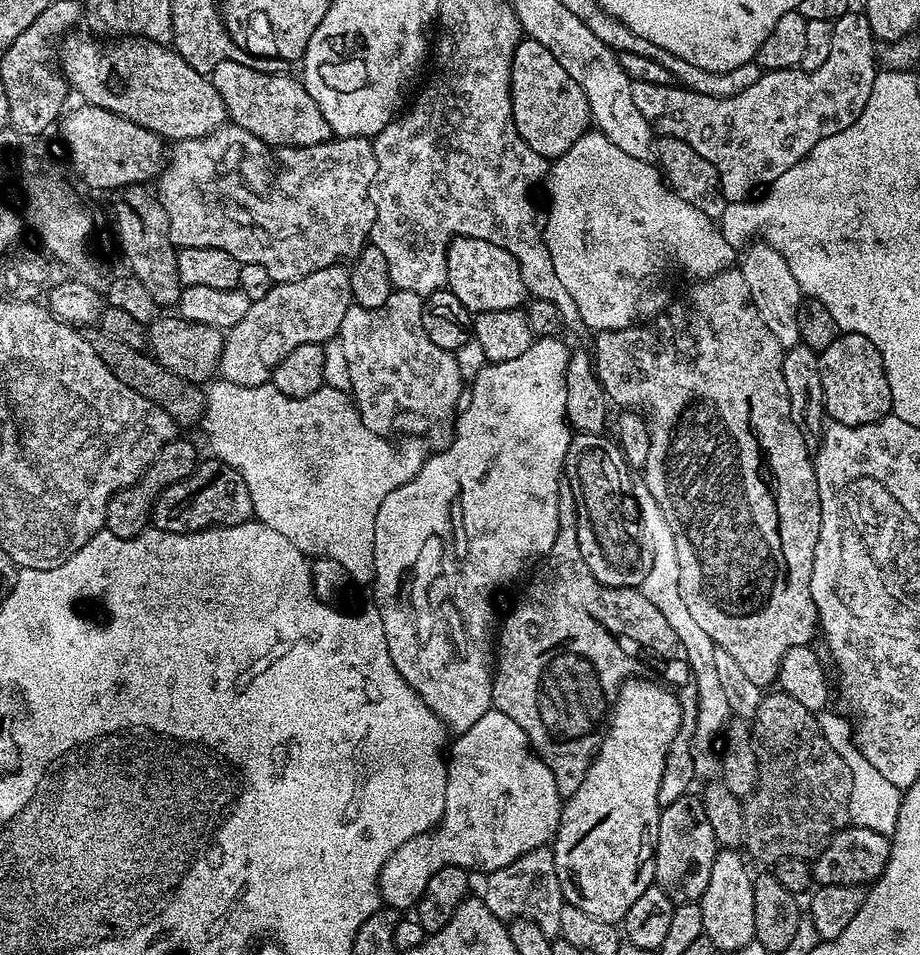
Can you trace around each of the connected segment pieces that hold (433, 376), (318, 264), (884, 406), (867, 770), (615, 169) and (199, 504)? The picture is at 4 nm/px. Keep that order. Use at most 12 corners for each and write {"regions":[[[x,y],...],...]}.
{"regions":[[[424,300],[353,303],[338,339],[362,422],[432,438],[457,419],[457,357]],[[226,122],[158,177],[177,249],[274,282],[355,257],[367,136],[286,148]],[[861,332],[820,353],[824,411],[846,426],[892,410],[882,354]],[[816,721],[852,779],[850,821],[891,838],[902,790],[856,748],[853,721]],[[598,131],[551,161],[546,250],[585,329],[655,320],[717,221]],[[201,459],[152,506],[161,532],[253,519],[240,472]]]}

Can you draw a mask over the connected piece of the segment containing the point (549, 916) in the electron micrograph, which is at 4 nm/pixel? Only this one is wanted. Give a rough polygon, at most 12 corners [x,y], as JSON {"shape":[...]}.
{"shape":[[551,847],[487,873],[482,899],[505,922],[560,936],[566,893]]}

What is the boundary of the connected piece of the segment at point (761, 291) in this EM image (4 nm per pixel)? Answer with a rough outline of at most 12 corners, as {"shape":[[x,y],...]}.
{"shape":[[749,246],[738,267],[770,334],[800,343],[802,293],[782,254]]}

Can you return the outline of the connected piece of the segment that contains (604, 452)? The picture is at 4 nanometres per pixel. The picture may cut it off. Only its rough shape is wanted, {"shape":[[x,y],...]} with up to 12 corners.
{"shape":[[576,432],[563,475],[590,574],[640,588],[633,473],[615,439]]}

